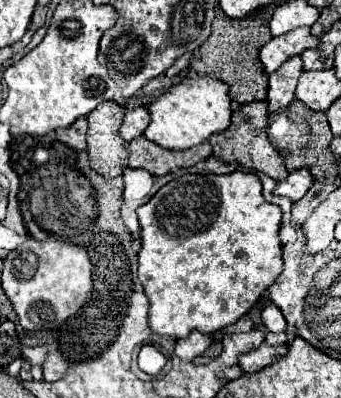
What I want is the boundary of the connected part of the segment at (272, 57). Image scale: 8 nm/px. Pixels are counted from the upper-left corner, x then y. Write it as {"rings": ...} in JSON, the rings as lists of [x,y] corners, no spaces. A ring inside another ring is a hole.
{"rings":[[[298,27],[282,37],[272,37],[262,49],[260,49],[260,61],[264,63],[264,69],[268,73],[276,71],[286,59],[300,55],[306,49],[312,49],[320,43],[318,37],[310,33],[310,27]]]}

